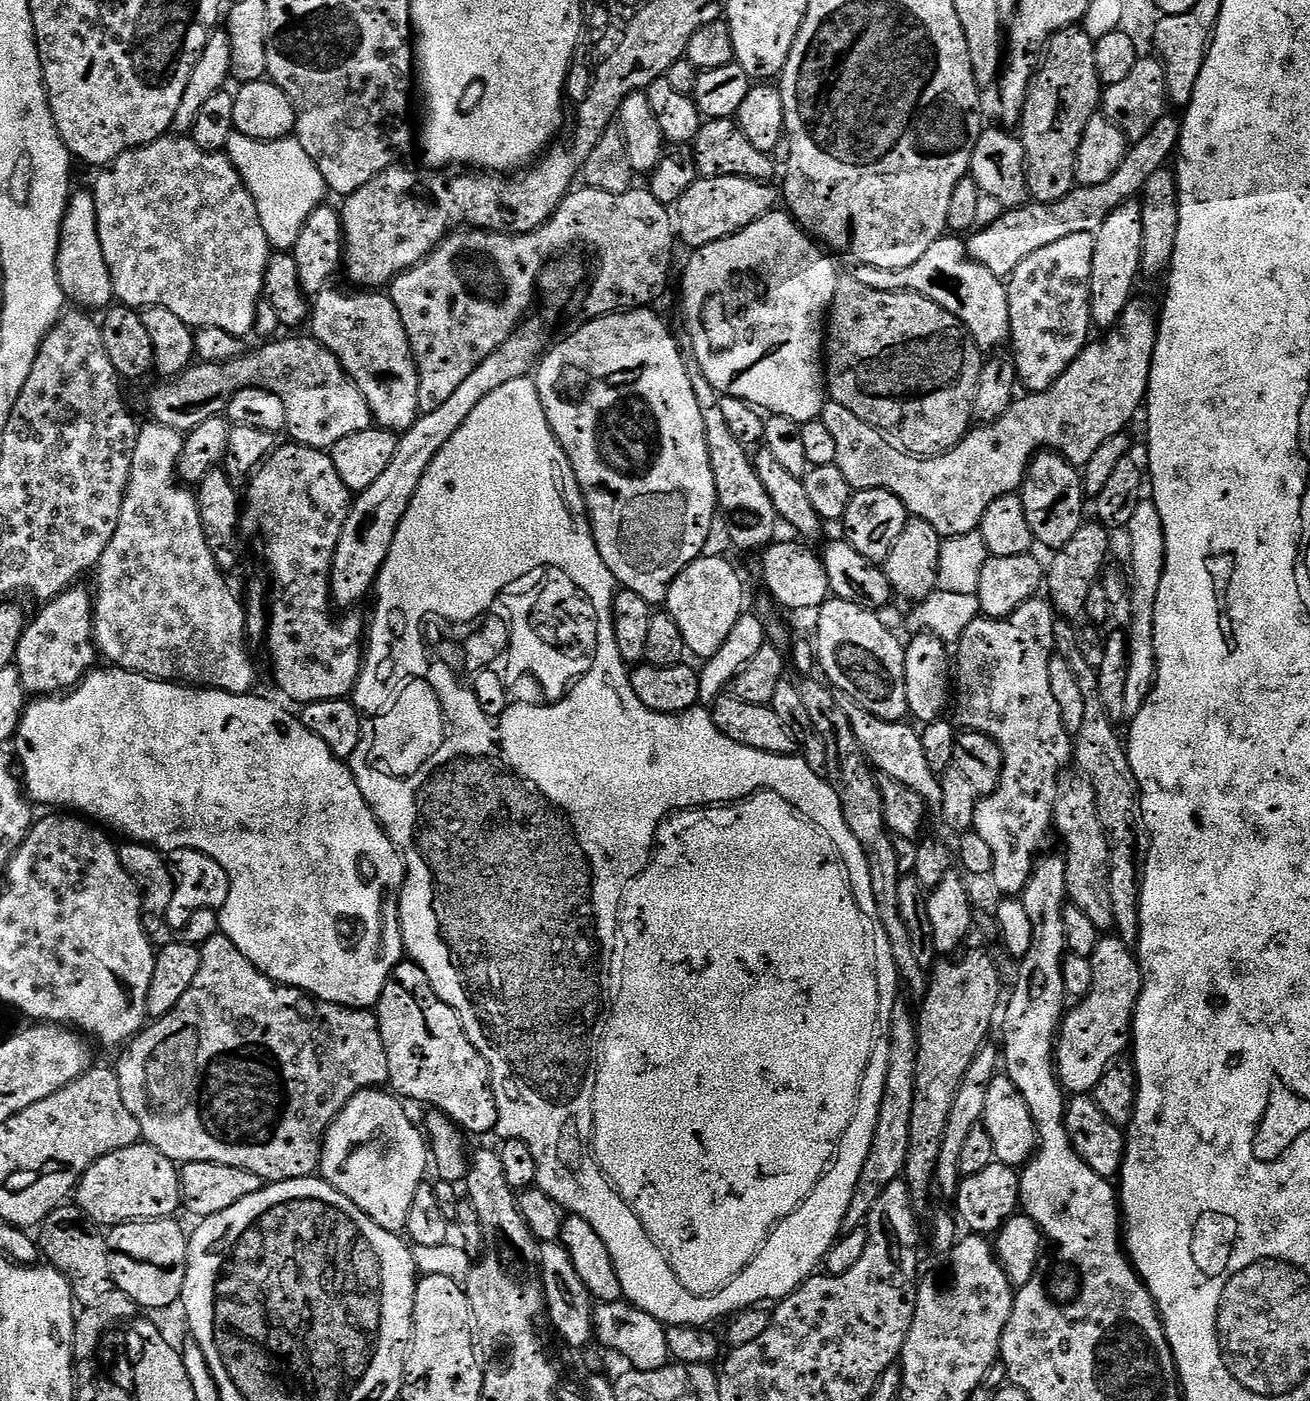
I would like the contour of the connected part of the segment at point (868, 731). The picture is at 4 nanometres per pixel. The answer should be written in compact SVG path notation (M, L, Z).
M847 698L841 699L840 705L854 730L854 738L858 738L860 748L868 757L869 765L879 775L894 778L902 782L902 786L910 786L910 790L914 790L914 794L921 796L929 806L942 804L941 777L932 769L930 762L926 762L926 750L922 750L922 738L917 729L912 729L908 722L878 718Z

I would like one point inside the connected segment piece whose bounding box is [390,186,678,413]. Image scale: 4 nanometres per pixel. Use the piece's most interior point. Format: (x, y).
(468, 297)

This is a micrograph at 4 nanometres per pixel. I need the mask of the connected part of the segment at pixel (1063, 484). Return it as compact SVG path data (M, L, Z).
M1041 450L1032 458L1028 473L1024 476L1022 499L1028 528L1037 545L1045 544L1051 550L1060 549L1073 538L1086 522L1084 516L1085 491L1082 476L1059 452Z

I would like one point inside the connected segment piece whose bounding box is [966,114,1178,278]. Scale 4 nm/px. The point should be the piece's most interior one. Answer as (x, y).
(1003, 246)

